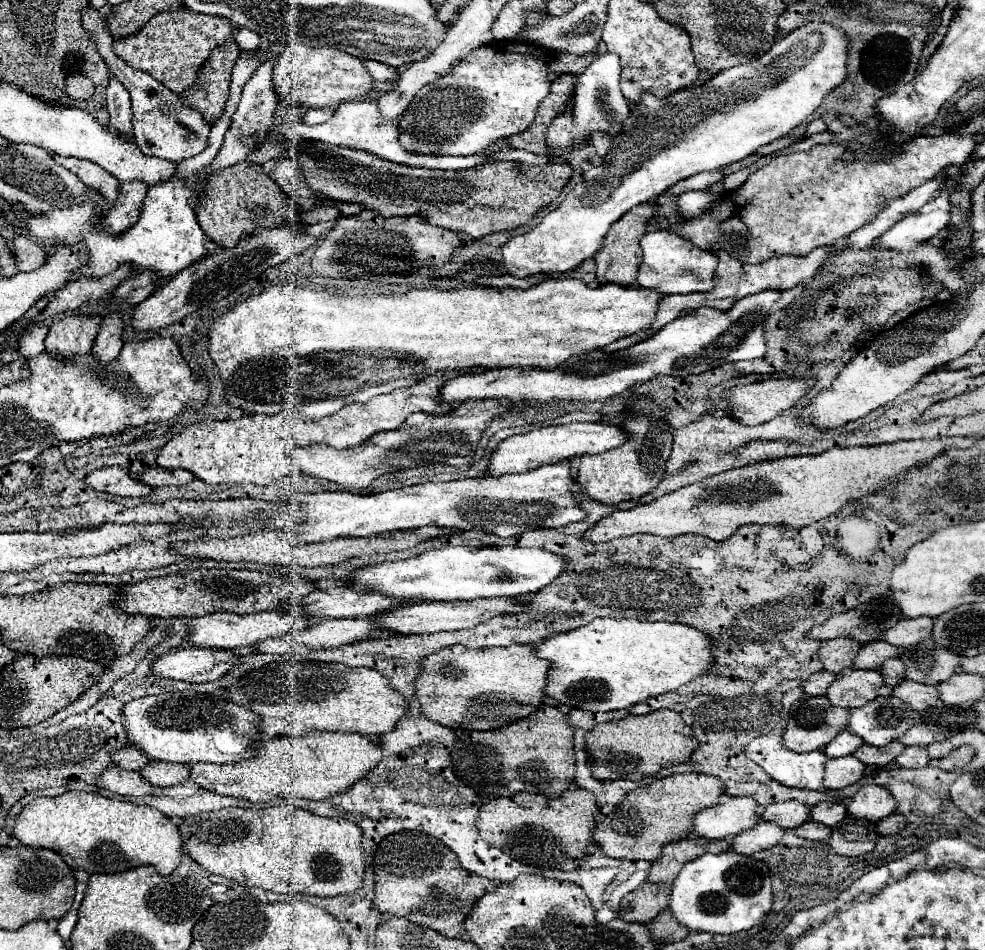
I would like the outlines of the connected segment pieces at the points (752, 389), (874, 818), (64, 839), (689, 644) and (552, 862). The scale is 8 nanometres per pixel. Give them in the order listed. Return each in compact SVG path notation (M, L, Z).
M782 376L782 378L766 378L762 382L754 382L754 384L746 384L746 386L736 386L732 390L728 390L730 416L740 420L742 424L762 424L762 422L768 422L768 420L776 418L778 414L782 414L784 410L792 408L800 398L804 398L808 394L808 390L814 384L816 384L816 378Z
M862 786L848 802L848 814L868 822L878 822L894 812L896 798L882 786Z
M88 792L36 798L16 818L14 836L24 846L56 850L74 870L84 870L88 874L116 874L152 864L164 876L170 876L186 854L178 826L162 812Z
M596 618L576 630L554 634L534 648L538 656L554 664L546 694L562 704L588 712L620 710L646 698L674 692L714 666L708 634L678 622Z
M580 788L568 790L562 798L544 798L540 794L516 794L512 798L496 798L480 808L478 830L480 836L508 852L512 858L538 868L556 868L574 872L580 868L584 856L588 856L588 844L592 844L592 830L596 828L600 808L594 794Z

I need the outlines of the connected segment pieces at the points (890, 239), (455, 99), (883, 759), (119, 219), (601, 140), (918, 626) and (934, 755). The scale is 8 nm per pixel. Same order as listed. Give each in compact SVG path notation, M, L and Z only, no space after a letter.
M944 186L936 200L930 200L922 206L920 212L914 212L900 220L892 230L880 236L880 244L898 250L910 250L918 242L938 236L950 224L950 194L952 186Z
M492 42L470 52L450 74L424 86L400 120L400 144L418 152L470 156L486 152L500 138L524 132L538 104L548 96L548 56L530 46L520 52L518 42Z
M892 742L884 748L876 748L876 746L870 746L870 744L862 744L854 754L858 756L858 760L862 760L866 766L888 766L896 760L896 756L900 756L900 752L904 752L904 744L900 742Z
M122 184L118 200L106 214L106 220L104 220L106 230L110 234L118 234L118 232L124 232L126 228L130 228L132 222L138 220L140 204L142 204L144 196L146 196L146 192L144 192L144 188L140 188L140 184Z
M604 132L594 134L594 138L592 138L592 146L594 146L596 154L598 154L600 158L604 158L606 152L608 152L608 148L610 148L610 136L604 134Z
M920 616L920 618L902 618L896 626L892 626L888 632L884 632L882 640L898 646L908 648L912 644L918 644L920 640L928 638L932 634L934 618Z
M944 740L944 742L936 742L936 744L930 744L928 748L928 754L932 760L940 760L944 756L948 756L952 750L954 750L954 744L950 740Z

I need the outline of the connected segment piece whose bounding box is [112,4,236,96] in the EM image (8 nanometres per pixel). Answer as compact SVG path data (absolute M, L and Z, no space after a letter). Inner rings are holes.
M182 4L180 10L164 10L160 16L152 16L152 24L144 24L136 34L118 40L114 38L112 50L128 66L152 74L180 96L196 84L196 76L200 76L204 60L208 60L216 48L224 46L228 40L234 40L234 30L236 24L232 20L200 14Z

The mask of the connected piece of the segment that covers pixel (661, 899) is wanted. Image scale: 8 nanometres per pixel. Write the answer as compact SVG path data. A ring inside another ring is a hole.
M644 882L638 886L634 892L624 896L622 908L620 908L620 918L626 922L642 922L648 924L652 922L662 910L668 908L668 898L670 898L672 884L654 884L654 882Z

